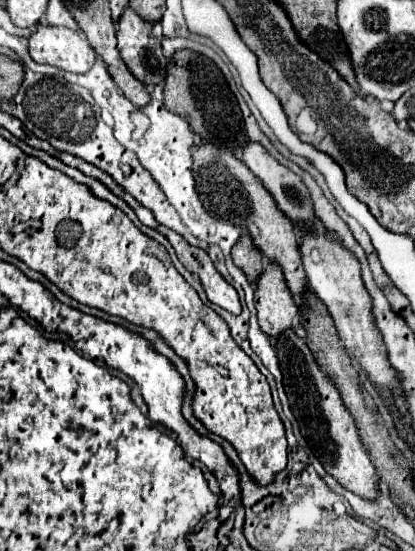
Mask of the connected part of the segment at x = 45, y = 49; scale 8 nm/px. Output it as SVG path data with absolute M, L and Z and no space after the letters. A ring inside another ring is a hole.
M42 27L28 39L30 55L44 65L70 73L88 73L96 61L86 37L66 27Z

